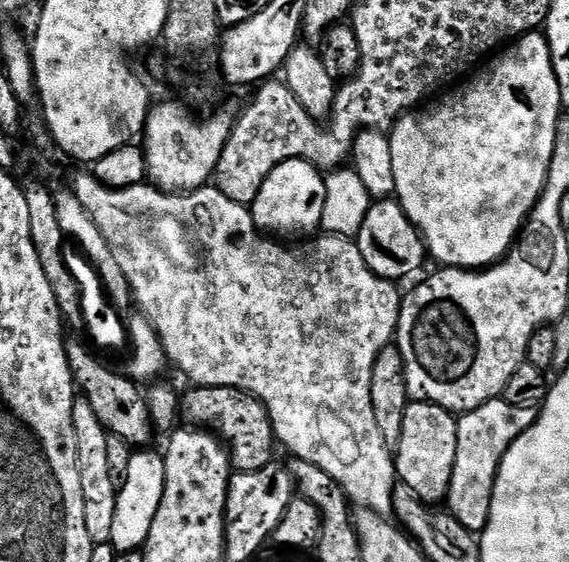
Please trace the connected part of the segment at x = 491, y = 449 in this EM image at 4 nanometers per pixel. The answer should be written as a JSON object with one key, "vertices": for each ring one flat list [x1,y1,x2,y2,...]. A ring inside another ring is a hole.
{"vertices":[[494,398,488,404,480,404,472,412,458,418,456,432,456,464,452,468,452,484,446,497,445,505,450,515,464,528,481,535,488,524,492,512,492,492,496,484,496,476,508,448,528,428,534,426,538,418,535,408,516,408,516,404,508,404,505,398]]}

